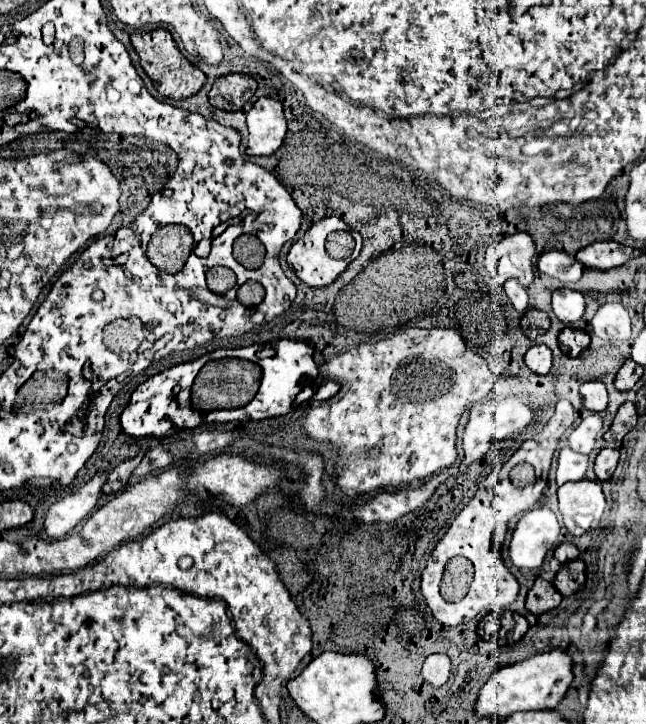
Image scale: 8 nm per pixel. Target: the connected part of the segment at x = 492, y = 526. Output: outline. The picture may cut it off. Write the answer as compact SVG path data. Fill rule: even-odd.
M560 399L556 403L556 413L546 423L546 427L538 435L534 435L532 439L524 441L522 447L514 453L516 455L516 465L518 463L530 463L534 467L534 471L536 471L536 483L530 485L530 487L524 487L524 489L518 489L518 487L514 487L510 483L508 473L514 467L514 455L512 455L506 465L502 465L500 469L494 469L478 485L476 495L460 511L460 515L454 519L454 523L446 531L446 535L438 541L436 549L430 555L430 563L426 565L426 569L422 573L422 595L424 595L424 601L426 601L428 609L432 611L434 617L438 617L438 621L442 625L462 625L462 623L470 621L474 615L478 615L482 609L504 611L516 599L516 595L518 595L518 581L508 571L508 567L504 565L502 555L500 555L500 545L504 541L510 517L528 511L540 499L540 495L542 495L542 491L544 491L544 487L548 483L546 479L548 479L548 469L550 469L550 461L552 461L552 455L554 455L554 449L558 447L560 437L570 429L572 423L574 423L574 409L572 409L570 401ZM534 447L552 447L552 449L534 449ZM456 555L462 555L462 557L470 559L474 563L476 575L474 575L470 593L462 601L458 601L458 603L446 603L440 597L438 583L440 583L444 565L452 557L456 557Z

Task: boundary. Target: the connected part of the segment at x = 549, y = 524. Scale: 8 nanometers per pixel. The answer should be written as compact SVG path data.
M534 507L518 521L510 541L510 561L518 569L536 569L554 547L560 523L548 507Z

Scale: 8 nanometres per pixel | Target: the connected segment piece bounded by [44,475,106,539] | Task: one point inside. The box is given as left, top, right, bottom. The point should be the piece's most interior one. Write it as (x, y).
(64, 515)

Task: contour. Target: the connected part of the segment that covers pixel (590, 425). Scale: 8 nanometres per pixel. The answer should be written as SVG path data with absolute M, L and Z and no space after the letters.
M590 415L590 417L582 419L582 423L568 437L570 449L574 449L576 453L590 455L590 451L596 445L596 435L600 431L602 431L602 417L600 415Z

